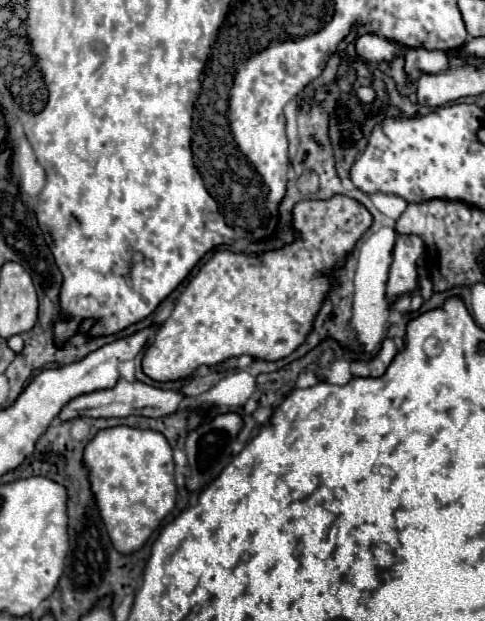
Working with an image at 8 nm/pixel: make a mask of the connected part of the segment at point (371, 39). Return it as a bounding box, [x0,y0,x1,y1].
[355,33,407,61]

